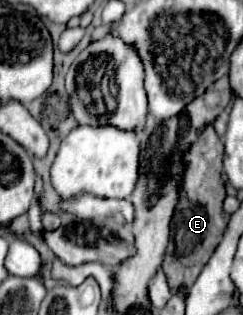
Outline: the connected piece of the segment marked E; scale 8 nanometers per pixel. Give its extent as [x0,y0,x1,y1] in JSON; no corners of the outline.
[163,125,227,289]

